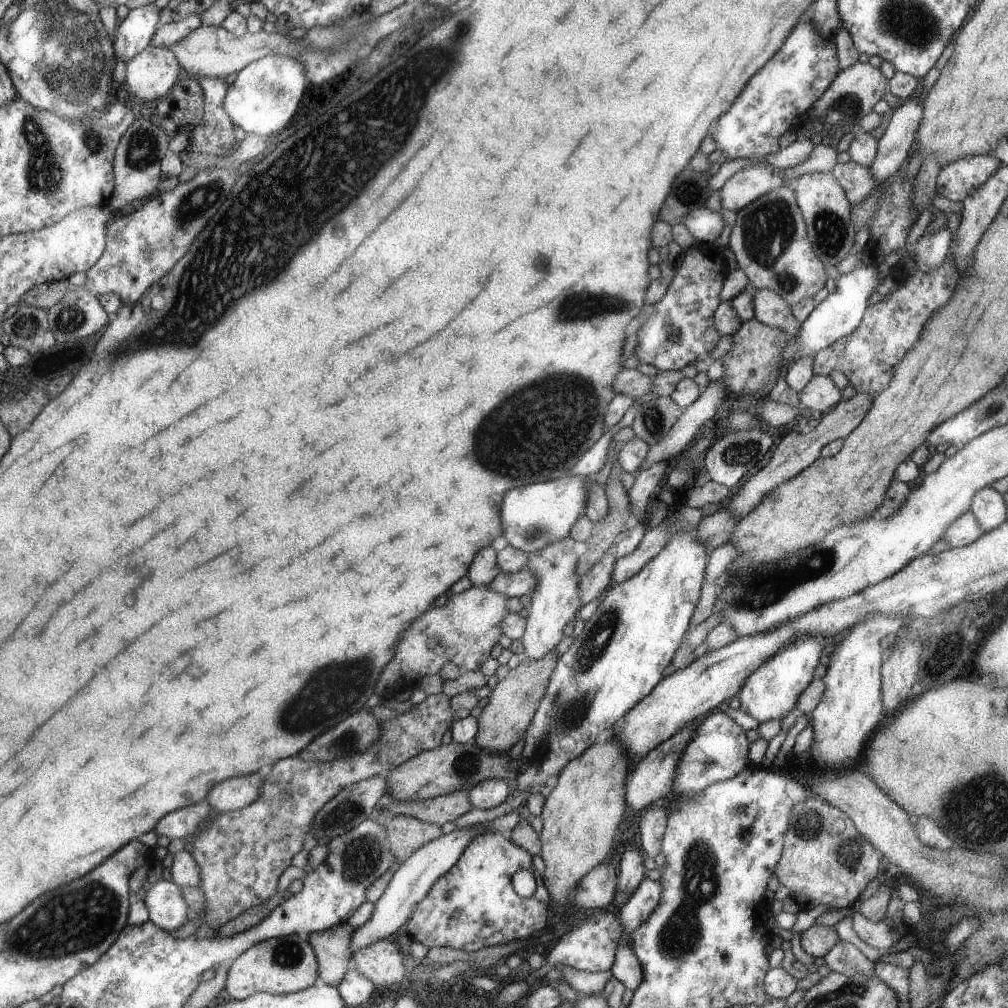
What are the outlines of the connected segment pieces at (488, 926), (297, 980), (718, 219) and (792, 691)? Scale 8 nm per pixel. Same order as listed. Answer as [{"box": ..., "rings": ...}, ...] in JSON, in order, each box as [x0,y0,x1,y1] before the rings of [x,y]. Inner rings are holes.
[{"box":[406,831,551,953],"rings":[[[486,831],[474,836],[456,866],[442,875],[417,904],[406,931],[429,949],[450,946],[471,953],[526,938],[544,928],[551,902],[543,876],[534,870],[532,855],[501,833]],[[523,868],[535,876],[537,889],[532,897],[521,897],[512,885],[512,876]]]},{"box":[225,935,320,1001],"rings":[[[299,935],[273,938],[255,944],[233,960],[229,967],[225,988],[231,998],[237,1001],[243,1001],[255,993],[285,995],[305,991],[313,986],[316,977],[320,975],[317,955],[312,944]]]},{"box":[682,207,728,244],"rings":[[[702,207],[690,210],[682,223],[687,226],[696,242],[715,244],[716,238],[726,228],[728,220],[722,212]]]},{"box":[739,637,823,723],"rings":[[[801,637],[796,643],[784,648],[766,663],[761,664],[747,679],[739,692],[741,709],[752,718],[763,723],[769,720],[780,720],[796,708],[796,702],[802,696],[806,687],[813,682],[814,670],[820,660],[823,648],[818,646],[816,638]]]}]

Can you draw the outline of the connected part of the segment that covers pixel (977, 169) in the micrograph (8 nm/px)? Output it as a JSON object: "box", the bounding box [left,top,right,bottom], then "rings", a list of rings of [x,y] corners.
{"box":[937,155,1003,202],"rings":[[[976,155],[957,160],[940,171],[937,194],[950,202],[962,202],[982,186],[1003,164],[992,155]]]}

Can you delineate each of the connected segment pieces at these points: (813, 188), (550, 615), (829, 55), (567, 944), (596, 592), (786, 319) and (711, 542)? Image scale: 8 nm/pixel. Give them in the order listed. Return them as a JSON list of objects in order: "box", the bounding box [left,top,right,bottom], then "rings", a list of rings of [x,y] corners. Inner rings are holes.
[{"box":[793,171,857,267],"rings":[[[828,171],[827,173],[803,174],[794,182],[793,191],[797,195],[797,204],[805,219],[808,240],[812,242],[814,254],[828,267],[837,266],[852,246],[857,244],[856,226],[852,222],[853,204],[839,180]]]},{"box":[520,538,580,661],"rings":[[[566,538],[546,546],[539,553],[529,553],[525,568],[535,572],[538,584],[530,594],[531,606],[528,609],[529,614],[526,619],[524,634],[520,638],[524,645],[523,658],[537,661],[552,653],[556,644],[564,636],[562,634],[564,626],[568,622],[572,622],[576,612],[580,610],[580,598],[578,598],[579,574],[577,573],[580,557],[573,550],[574,542],[574,539]]]},{"box":[713,20,840,160],"rings":[[[810,20],[803,21],[794,28],[789,38],[782,44],[781,50],[749,80],[749,84],[737,96],[737,100],[732,107],[726,111],[724,116],[718,120],[718,126],[715,128],[713,139],[722,146],[722,152],[726,160],[735,158],[748,158],[766,156],[766,154],[775,153],[780,150],[780,138],[784,132],[799,131],[804,124],[806,112],[811,110],[810,106],[823,95],[829,84],[840,74],[838,58],[836,58],[836,46],[828,39],[824,38],[811,23]]]},{"box":[546,909,624,973],"rings":[[[611,909],[598,911],[598,916],[590,918],[588,922],[584,922],[582,926],[574,928],[571,932],[564,934],[559,938],[559,942],[556,943],[554,948],[547,955],[546,959],[550,966],[565,964],[579,971],[588,971],[591,973],[602,972],[602,964],[604,964],[604,946],[608,946],[606,950],[614,950],[616,944],[621,943],[624,926],[621,922],[614,922],[614,915],[617,915]],[[612,936],[606,944],[606,938]]]},{"box":[581,550,617,604],"rings":[[[609,550],[602,560],[599,560],[581,580],[581,597],[583,604],[588,604],[591,600],[596,600],[602,596],[602,592],[610,586],[612,582],[612,571],[614,563],[617,561],[616,555]]]},{"box":[755,288,799,337],"rings":[[[755,288],[755,319],[763,325],[783,329],[793,337],[799,331],[799,322],[792,315],[791,306],[777,292],[770,288]]]},{"box":[697,506,740,550],"rings":[[[724,506],[715,513],[701,518],[697,526],[697,541],[714,550],[729,542],[730,535],[740,519],[735,519]]]}]

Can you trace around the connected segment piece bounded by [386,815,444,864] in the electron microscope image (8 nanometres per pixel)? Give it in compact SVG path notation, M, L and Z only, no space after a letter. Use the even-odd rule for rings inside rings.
M406 815L390 816L386 823L386 833L389 836L390 851L399 864L428 841L444 835L440 825L425 823Z

